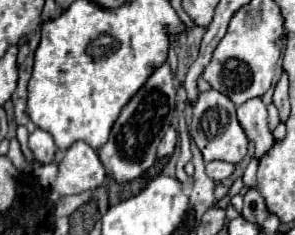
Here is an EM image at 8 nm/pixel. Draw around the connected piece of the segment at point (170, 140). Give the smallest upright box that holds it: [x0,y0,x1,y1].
[157,127,177,157]

